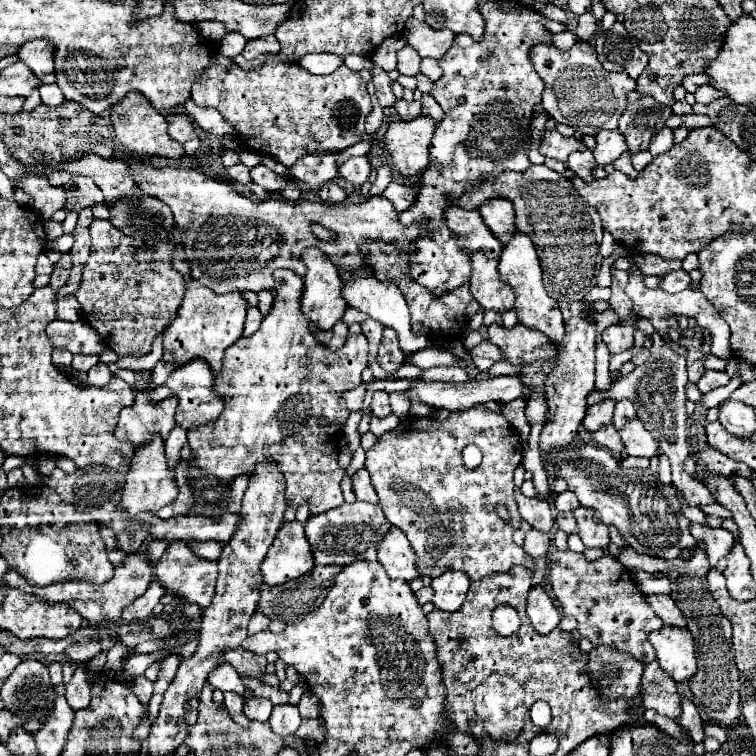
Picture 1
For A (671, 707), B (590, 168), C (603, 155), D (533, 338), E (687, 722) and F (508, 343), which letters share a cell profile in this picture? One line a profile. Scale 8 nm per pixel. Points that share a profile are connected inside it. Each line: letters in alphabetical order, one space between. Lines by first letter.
A
B
C
D F
E

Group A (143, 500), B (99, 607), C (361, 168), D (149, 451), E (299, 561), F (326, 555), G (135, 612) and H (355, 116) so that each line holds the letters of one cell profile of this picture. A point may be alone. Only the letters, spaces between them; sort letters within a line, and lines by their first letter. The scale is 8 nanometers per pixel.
A D
B
C
E
F
G
H

